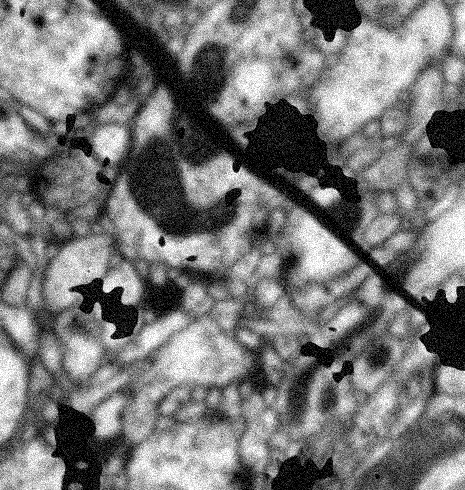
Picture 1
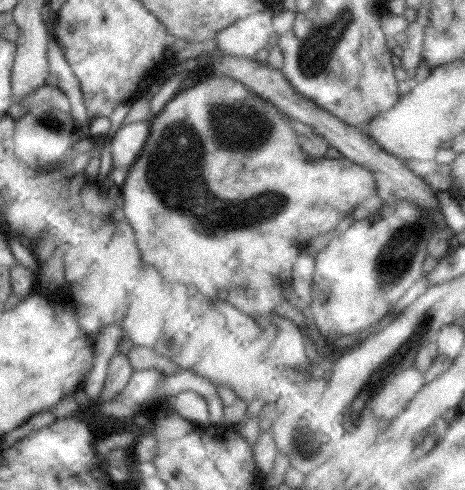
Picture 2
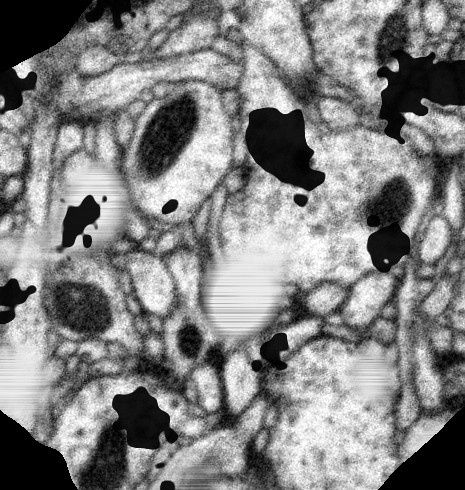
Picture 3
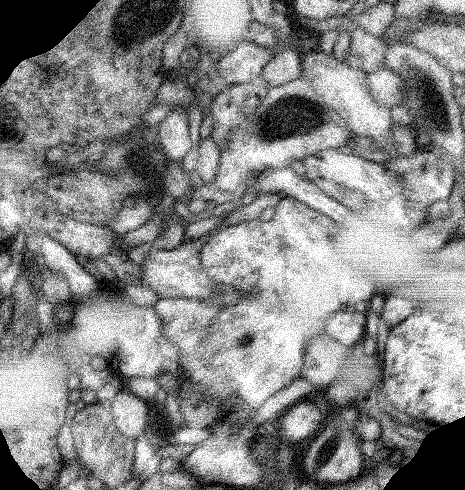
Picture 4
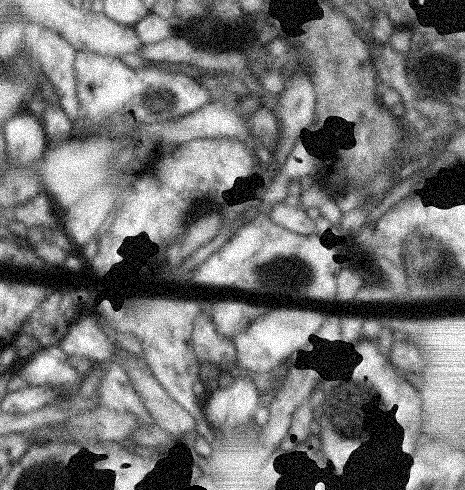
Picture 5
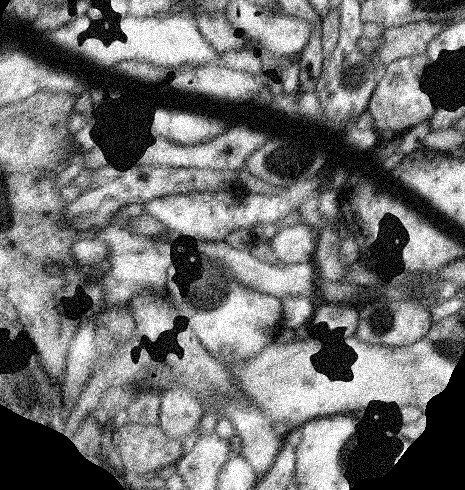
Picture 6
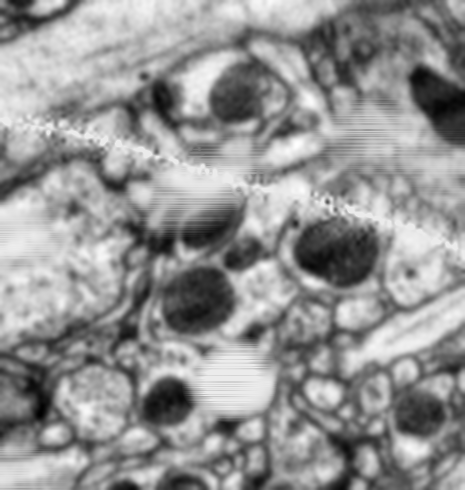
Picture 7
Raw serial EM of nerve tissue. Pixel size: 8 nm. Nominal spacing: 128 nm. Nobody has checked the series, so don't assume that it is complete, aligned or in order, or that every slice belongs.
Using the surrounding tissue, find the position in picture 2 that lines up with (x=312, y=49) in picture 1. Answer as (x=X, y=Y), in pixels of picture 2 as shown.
(x=397, y=74)

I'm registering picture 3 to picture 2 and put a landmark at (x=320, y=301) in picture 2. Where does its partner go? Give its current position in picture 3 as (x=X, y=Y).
(x=192, y=196)

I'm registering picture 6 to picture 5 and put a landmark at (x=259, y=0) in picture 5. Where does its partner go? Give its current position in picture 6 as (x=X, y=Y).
(x=64, y=330)

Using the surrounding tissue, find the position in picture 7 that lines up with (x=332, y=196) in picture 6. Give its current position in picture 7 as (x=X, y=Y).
(x=140, y=215)

